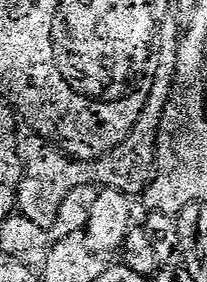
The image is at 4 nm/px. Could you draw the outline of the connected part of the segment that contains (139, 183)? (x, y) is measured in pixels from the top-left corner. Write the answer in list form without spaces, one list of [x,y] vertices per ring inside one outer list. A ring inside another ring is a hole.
[[[167,25],[163,31],[161,52],[159,53],[159,69],[155,69],[155,85],[151,85],[151,97],[139,113],[139,121],[131,129],[131,133],[115,149],[103,155],[78,157],[43,136],[33,133],[22,140],[20,146],[22,158],[22,178],[17,191],[17,209],[31,222],[41,228],[49,229],[57,220],[63,202],[73,191],[84,185],[98,189],[106,185],[130,197],[141,197],[148,187],[153,186],[157,175],[157,138],[163,121],[163,113],[167,101],[173,92],[173,78],[177,72],[177,55],[181,51],[182,28]]]

